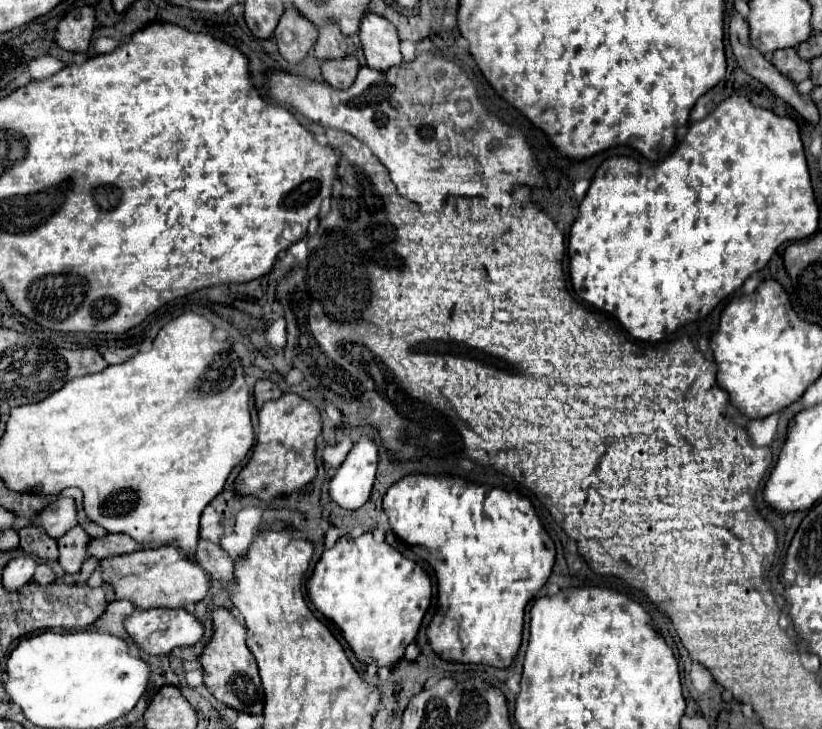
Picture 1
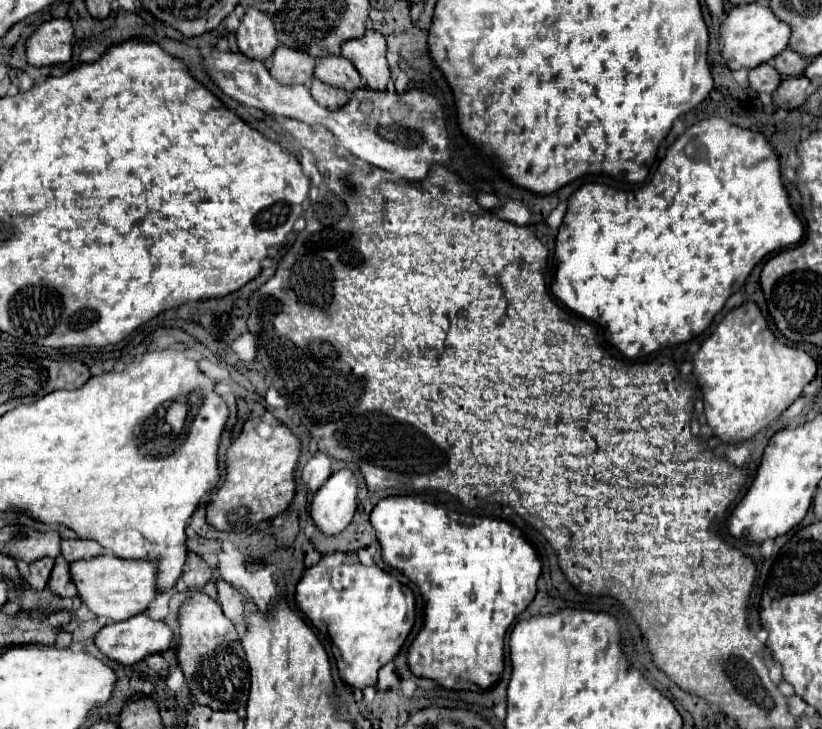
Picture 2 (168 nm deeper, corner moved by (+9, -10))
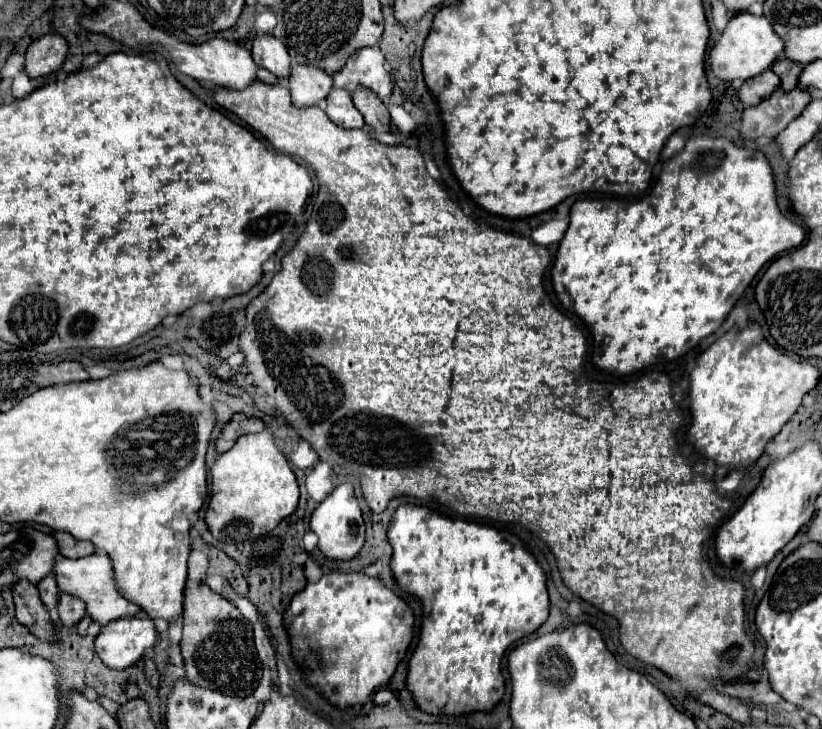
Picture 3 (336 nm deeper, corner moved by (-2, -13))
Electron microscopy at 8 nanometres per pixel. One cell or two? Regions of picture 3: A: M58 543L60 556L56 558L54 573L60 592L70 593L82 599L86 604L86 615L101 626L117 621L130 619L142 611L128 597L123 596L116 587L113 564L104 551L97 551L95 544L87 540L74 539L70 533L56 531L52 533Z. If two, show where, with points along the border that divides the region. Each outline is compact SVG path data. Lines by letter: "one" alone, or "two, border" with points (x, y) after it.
A: two, border (96, 551), (79, 558), (60, 556)

